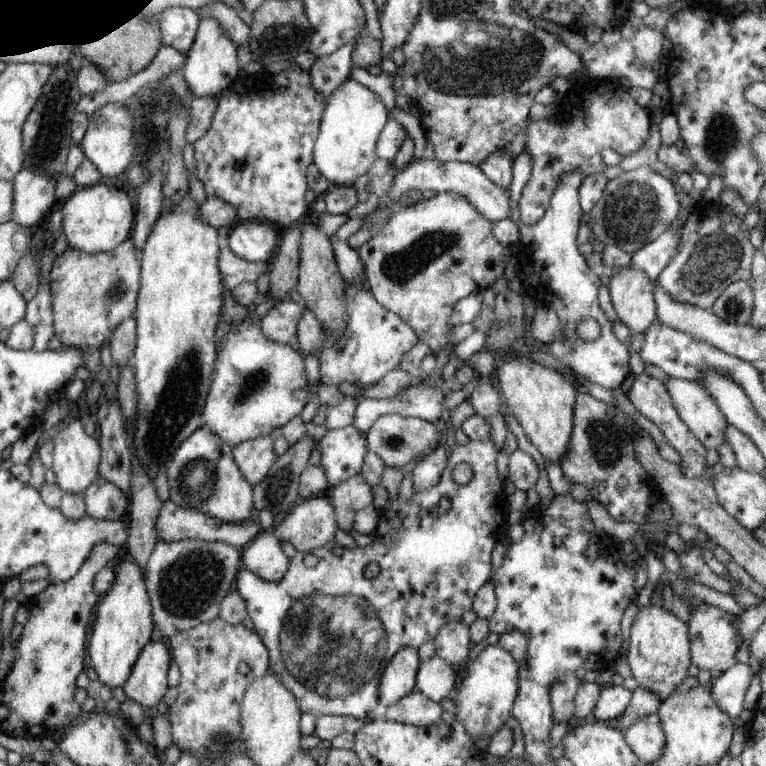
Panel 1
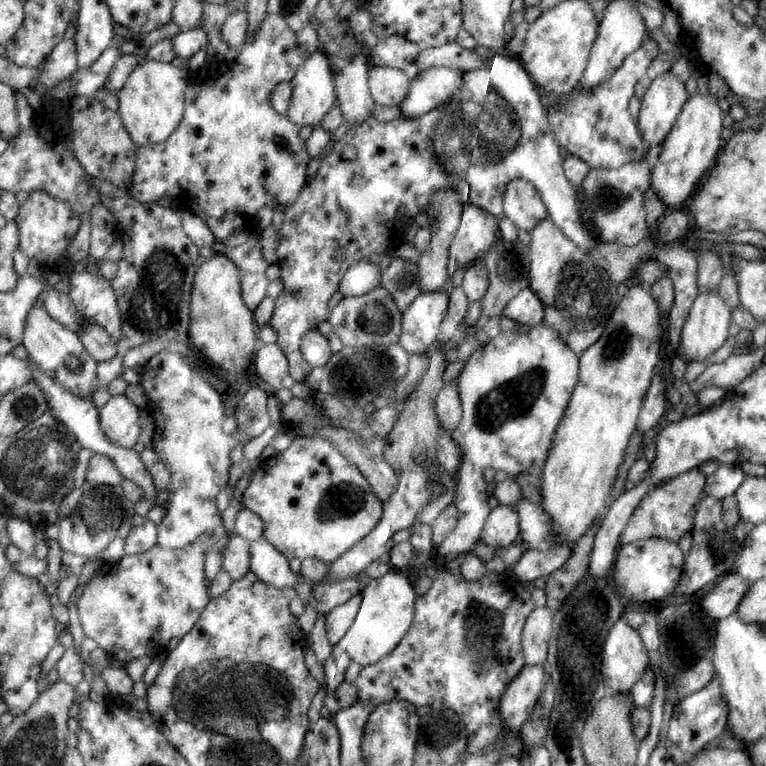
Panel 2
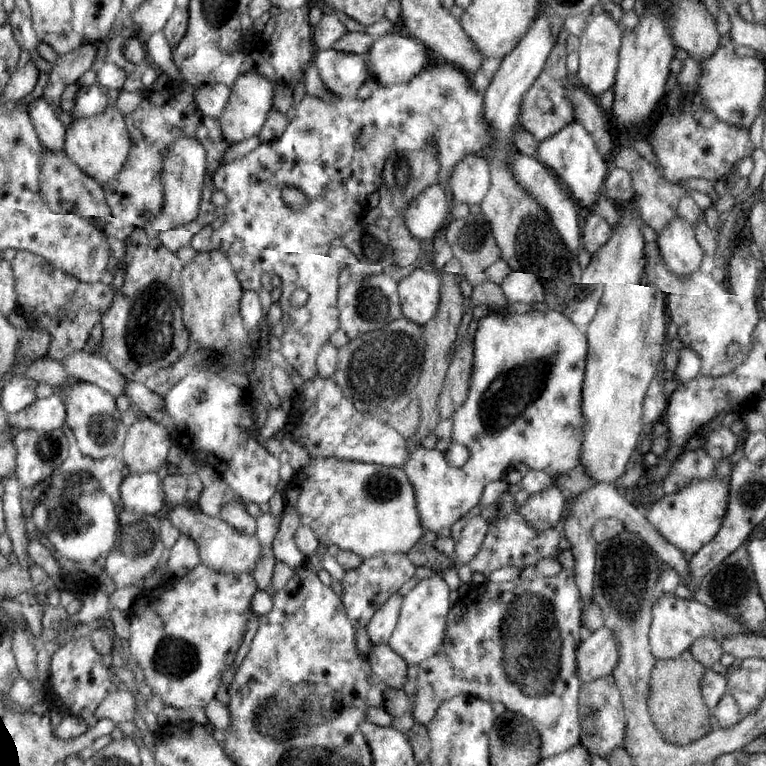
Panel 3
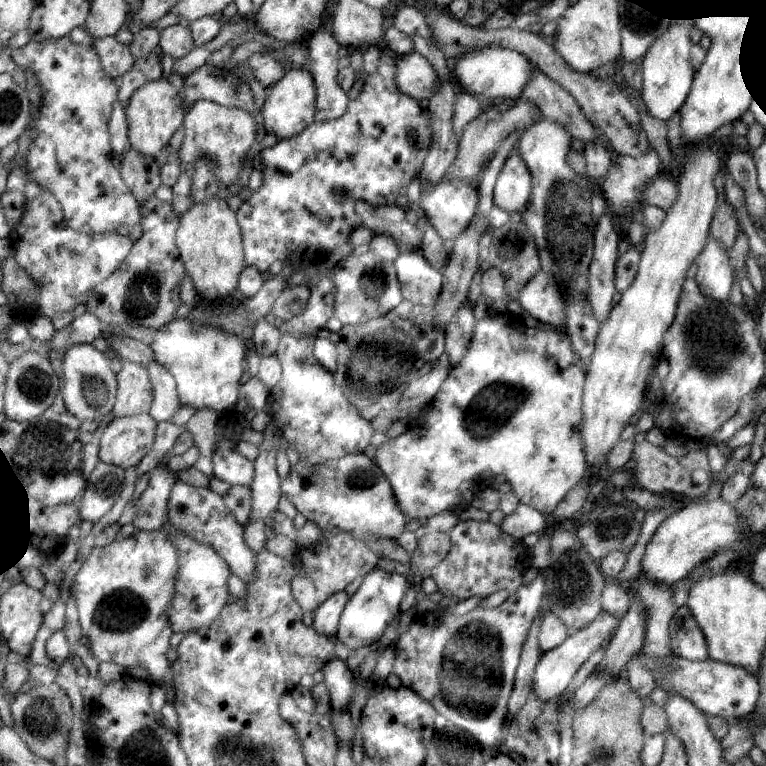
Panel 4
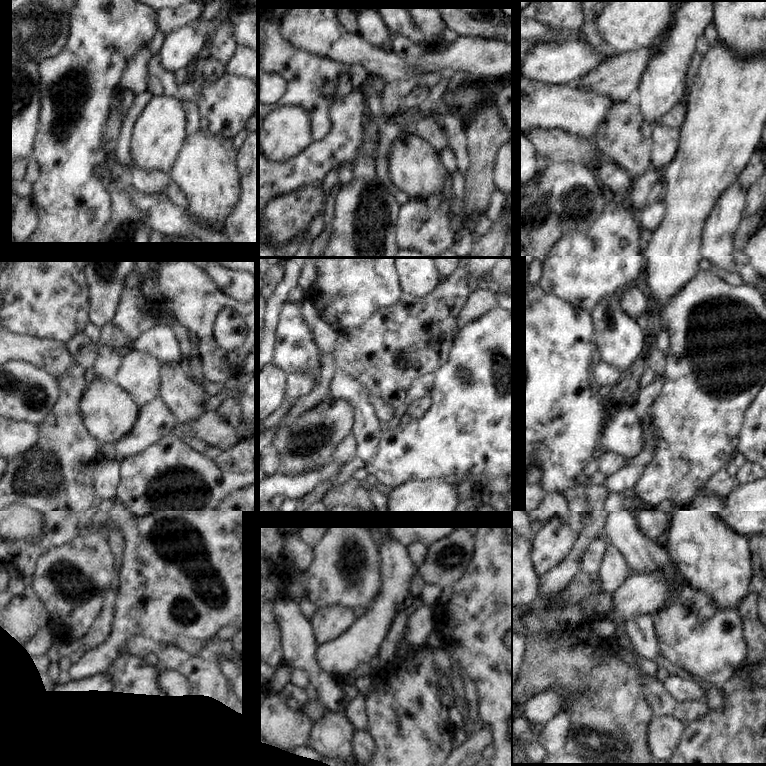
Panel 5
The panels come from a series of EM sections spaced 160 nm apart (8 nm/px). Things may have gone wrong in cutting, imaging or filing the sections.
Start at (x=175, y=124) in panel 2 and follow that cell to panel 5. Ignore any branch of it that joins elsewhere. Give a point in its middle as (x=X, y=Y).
(x=159, y=137)

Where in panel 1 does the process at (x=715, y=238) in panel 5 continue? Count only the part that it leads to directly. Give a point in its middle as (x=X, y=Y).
(x=77, y=457)

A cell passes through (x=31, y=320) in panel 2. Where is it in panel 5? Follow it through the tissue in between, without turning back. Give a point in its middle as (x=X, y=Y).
(x=111, y=413)

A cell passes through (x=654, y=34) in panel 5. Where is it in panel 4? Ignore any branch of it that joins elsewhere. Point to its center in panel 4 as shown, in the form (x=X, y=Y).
(x=586, y=36)

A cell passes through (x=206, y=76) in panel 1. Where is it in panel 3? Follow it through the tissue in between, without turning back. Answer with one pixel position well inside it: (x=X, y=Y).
(x=599, y=657)

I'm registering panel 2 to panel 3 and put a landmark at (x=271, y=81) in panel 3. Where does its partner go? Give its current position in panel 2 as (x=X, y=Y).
(x=332, y=79)

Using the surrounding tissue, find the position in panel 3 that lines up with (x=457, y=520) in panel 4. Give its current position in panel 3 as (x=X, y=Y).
(x=491, y=507)

